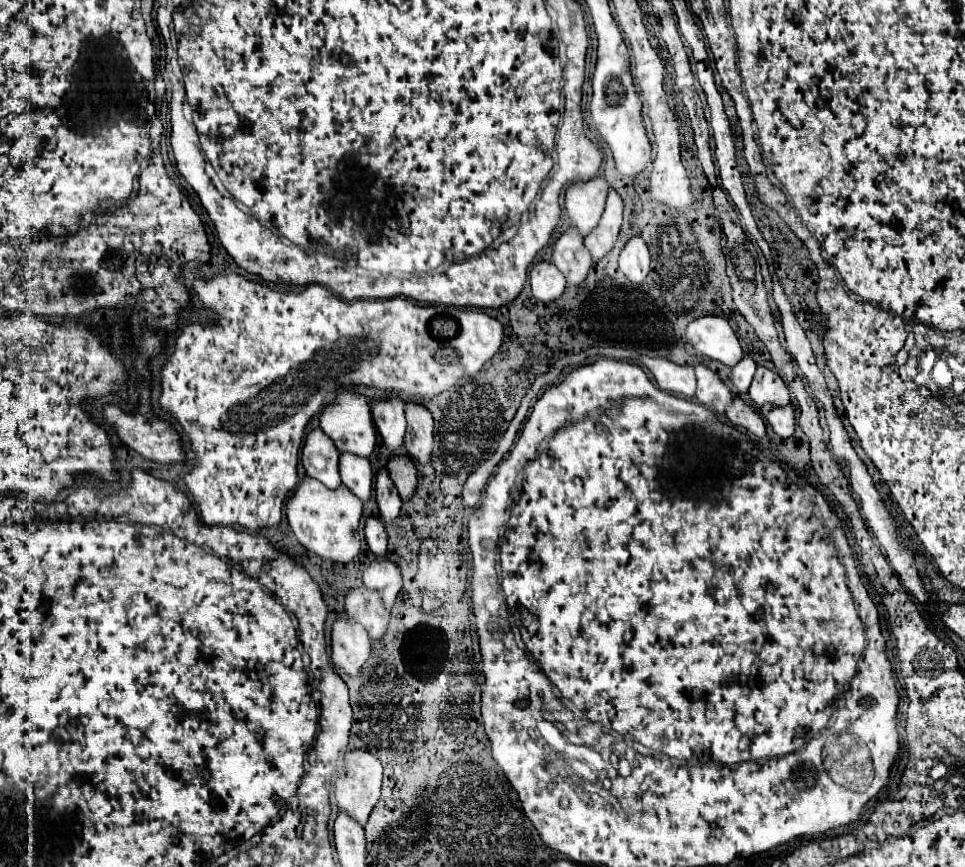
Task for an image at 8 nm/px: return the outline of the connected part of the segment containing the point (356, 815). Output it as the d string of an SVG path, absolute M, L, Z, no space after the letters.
M351 751L345 757L345 777L335 783L335 797L341 811L365 827L381 791L381 763L367 751Z

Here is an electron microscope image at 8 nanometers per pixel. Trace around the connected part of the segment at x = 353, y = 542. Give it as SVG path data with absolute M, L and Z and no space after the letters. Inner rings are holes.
M305 477L303 483L295 489L293 497L289 499L285 513L287 513L289 525L295 537L307 551L323 559L341 563L341 565L351 563L359 555L361 551L361 537L359 537L361 503L345 487L327 489L317 479Z

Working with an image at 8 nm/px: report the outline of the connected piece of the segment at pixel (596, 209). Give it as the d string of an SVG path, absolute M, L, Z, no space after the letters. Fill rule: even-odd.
M603 177L589 179L587 183L575 183L565 193L565 211L571 227L579 229L585 239L599 223L607 199L607 181Z

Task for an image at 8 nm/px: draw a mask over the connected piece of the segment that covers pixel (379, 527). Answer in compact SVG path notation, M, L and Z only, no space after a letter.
M369 517L365 523L365 541L369 545L369 551L375 555L375 559L387 557L387 531L383 523L379 523L377 517Z

